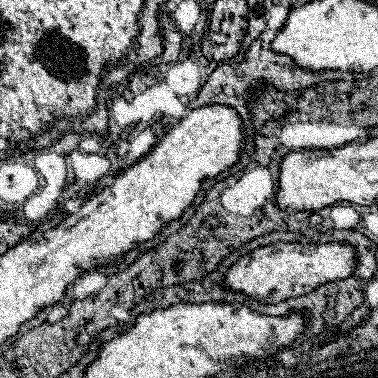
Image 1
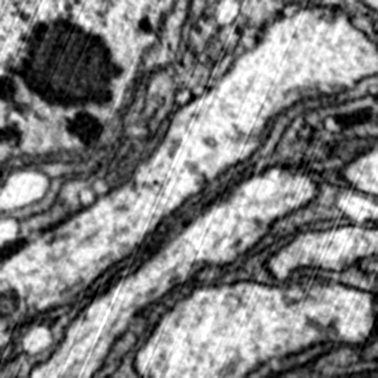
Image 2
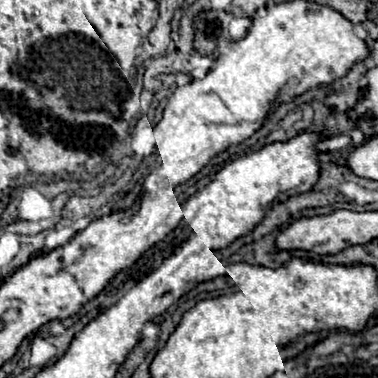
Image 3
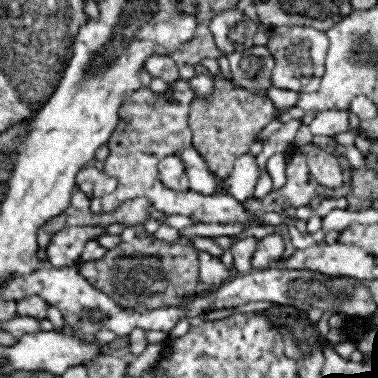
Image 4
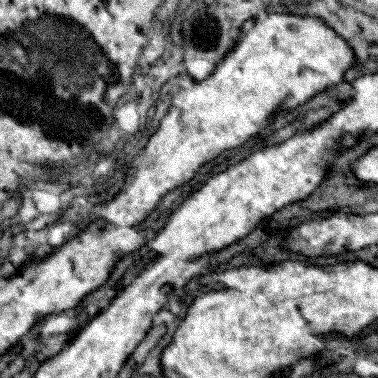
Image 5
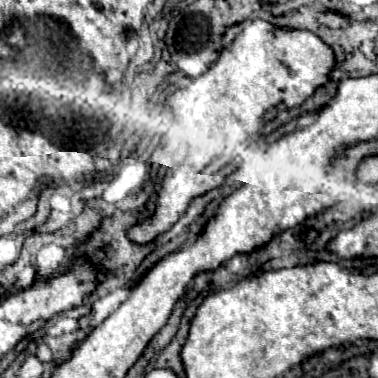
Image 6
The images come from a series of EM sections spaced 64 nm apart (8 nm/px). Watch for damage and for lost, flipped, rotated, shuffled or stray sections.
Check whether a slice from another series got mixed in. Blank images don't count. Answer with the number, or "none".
4

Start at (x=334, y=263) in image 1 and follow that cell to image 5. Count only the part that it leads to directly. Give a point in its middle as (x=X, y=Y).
(x=340, y=233)

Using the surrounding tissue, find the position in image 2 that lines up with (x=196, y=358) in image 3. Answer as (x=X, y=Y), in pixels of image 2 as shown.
(x=189, y=345)

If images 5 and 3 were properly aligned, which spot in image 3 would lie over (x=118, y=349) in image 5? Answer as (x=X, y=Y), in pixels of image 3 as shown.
(x=114, y=357)

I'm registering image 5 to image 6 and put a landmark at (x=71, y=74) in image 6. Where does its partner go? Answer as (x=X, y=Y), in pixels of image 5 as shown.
(x=82, y=69)

